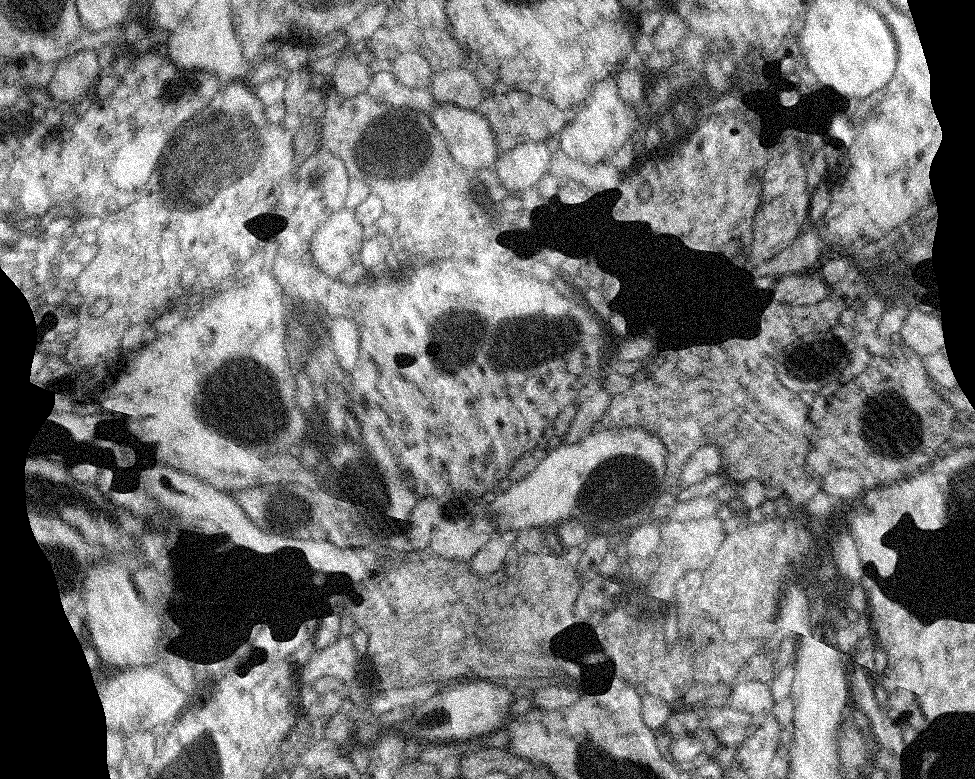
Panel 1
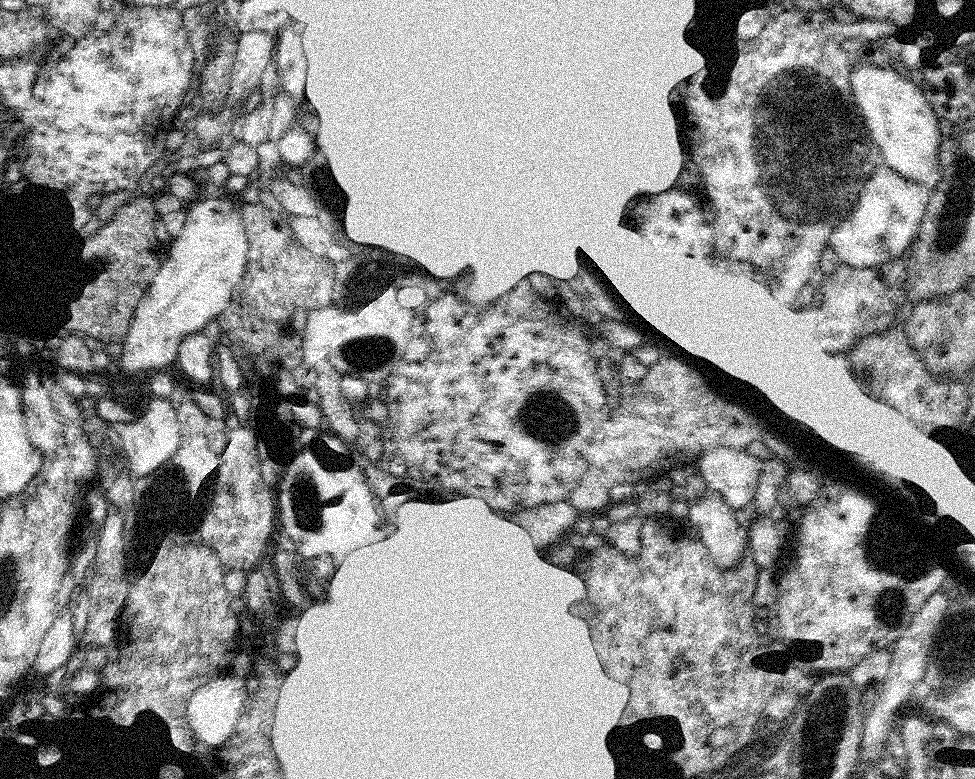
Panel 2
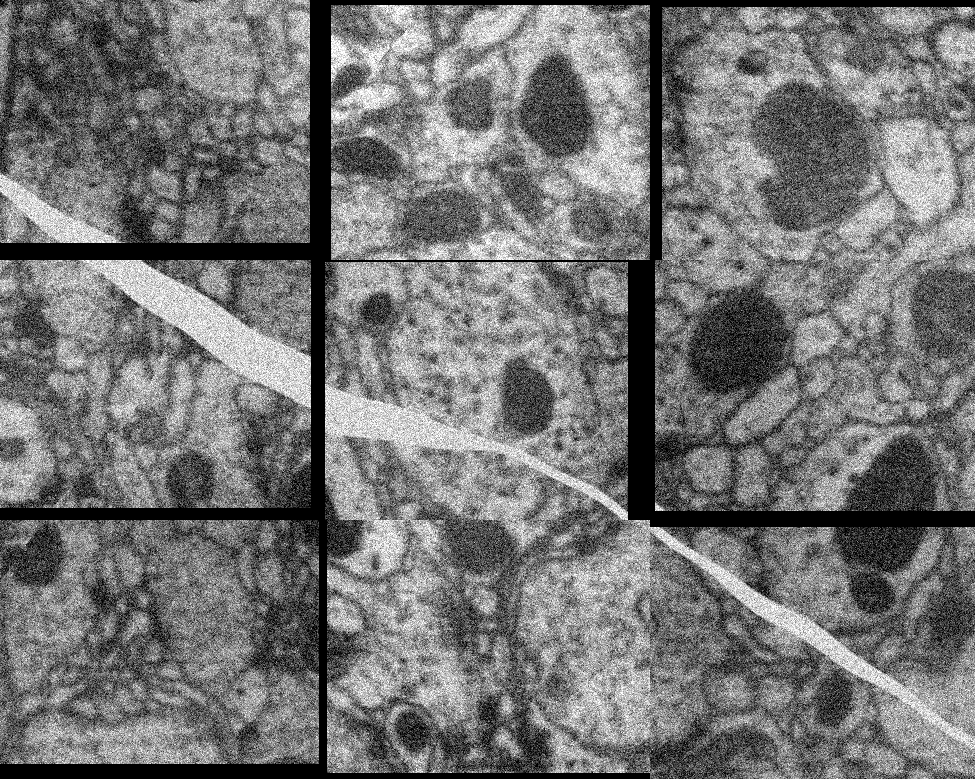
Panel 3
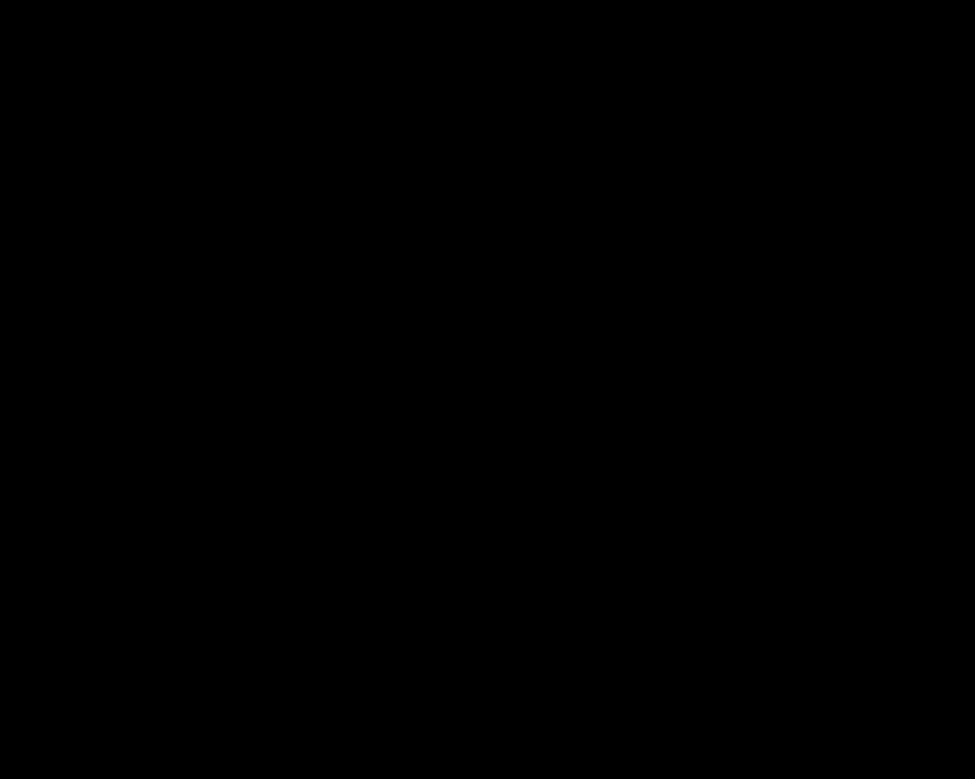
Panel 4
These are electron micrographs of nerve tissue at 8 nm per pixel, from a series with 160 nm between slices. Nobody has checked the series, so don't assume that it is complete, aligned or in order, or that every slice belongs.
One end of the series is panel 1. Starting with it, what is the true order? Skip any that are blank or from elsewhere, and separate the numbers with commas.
1, 3, 2

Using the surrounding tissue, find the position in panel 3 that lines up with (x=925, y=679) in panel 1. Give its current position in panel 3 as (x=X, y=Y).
(x=60, y=748)

